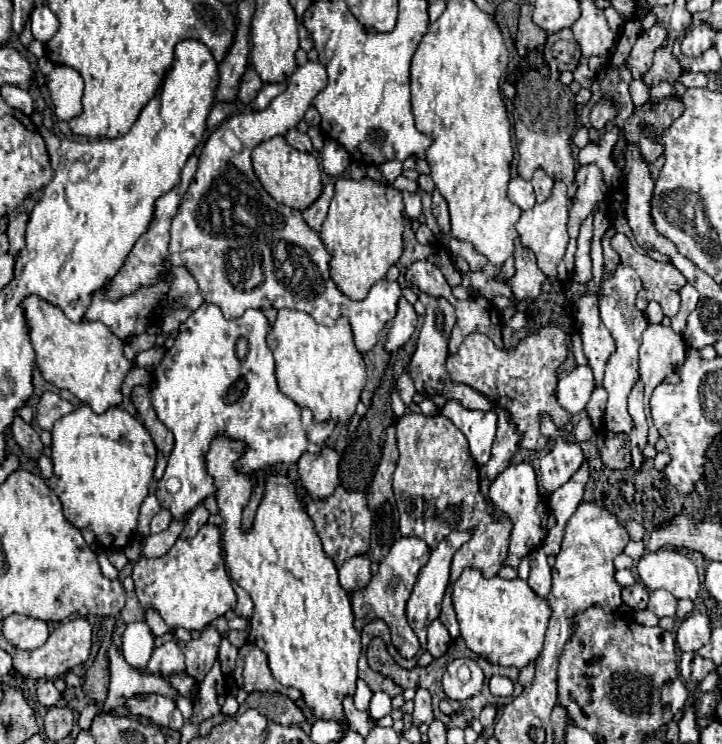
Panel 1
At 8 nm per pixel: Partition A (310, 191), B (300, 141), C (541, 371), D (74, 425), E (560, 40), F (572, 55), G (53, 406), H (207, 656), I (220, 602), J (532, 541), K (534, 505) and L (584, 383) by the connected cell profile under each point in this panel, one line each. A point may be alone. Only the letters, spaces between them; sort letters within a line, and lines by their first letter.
A
B
C
D
E F
G
H
I
J K
L

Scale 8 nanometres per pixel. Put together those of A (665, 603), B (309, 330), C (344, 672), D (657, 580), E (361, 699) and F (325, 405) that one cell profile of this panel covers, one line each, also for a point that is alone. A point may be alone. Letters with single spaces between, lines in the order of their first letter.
A
B F
C
D
E

